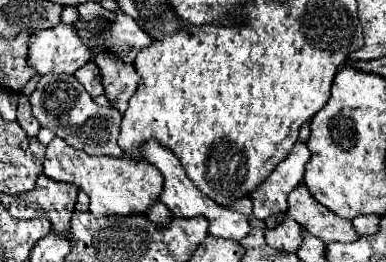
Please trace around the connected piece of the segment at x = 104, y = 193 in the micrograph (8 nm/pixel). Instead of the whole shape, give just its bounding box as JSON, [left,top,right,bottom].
[43,138,163,216]

